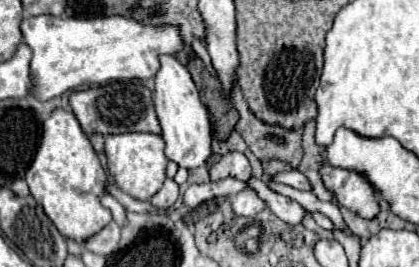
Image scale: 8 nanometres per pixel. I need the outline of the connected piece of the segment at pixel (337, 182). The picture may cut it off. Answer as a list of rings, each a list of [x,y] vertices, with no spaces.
[[[326,166],[322,168],[326,188],[330,188],[338,204],[350,208],[362,218],[374,218],[378,214],[378,200],[374,188],[354,172]]]

